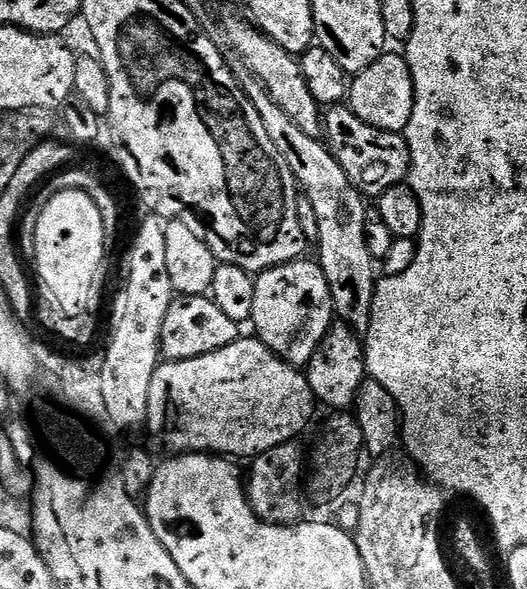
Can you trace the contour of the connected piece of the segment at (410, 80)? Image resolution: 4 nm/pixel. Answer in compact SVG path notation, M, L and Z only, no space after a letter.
M391 50L385 51L374 63L366 66L366 70L355 73L348 86L346 104L362 122L369 123L378 130L403 133L410 122L410 114L414 114L414 78L410 74L407 55L400 53L399 56Z

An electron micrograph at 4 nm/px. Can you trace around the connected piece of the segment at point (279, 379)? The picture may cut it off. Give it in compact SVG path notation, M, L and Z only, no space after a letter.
M241 338L230 342L230 346L222 346L222 350L214 350L202 354L198 358L190 358L189 360L170 360L162 362L154 370L154 378L150 378L150 400L148 402L148 422L147 427L152 428L152 432L156 436L160 436L160 440L171 451L176 454L187 454L190 452L207 452L225 458L237 458L236 456L248 456L247 458L255 458L262 455L266 450L274 450L274 446L282 446L286 442L296 440L299 432L307 426L312 420L312 411L318 408L318 401L310 390L310 382L307 375L301 369L295 368L292 364L287 364L279 354L271 352L258 338Z

